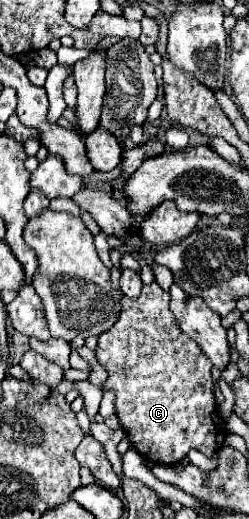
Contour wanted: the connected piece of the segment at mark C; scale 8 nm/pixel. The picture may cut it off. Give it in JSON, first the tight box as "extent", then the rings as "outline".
{"extent":[95,283,227,465],"outline":[[[157,283],[143,285],[143,291],[137,299],[129,299],[123,295],[119,321],[109,331],[99,335],[99,343],[95,349],[97,361],[109,373],[107,381],[103,383],[103,391],[115,393],[115,409],[121,427],[133,443],[133,449],[155,465],[175,465],[183,461],[191,449],[213,457],[221,449],[227,435],[225,421],[217,415],[211,363],[209,359],[205,359],[197,343],[181,333],[177,321],[173,319],[173,313],[169,311],[169,301],[169,293]]]}

